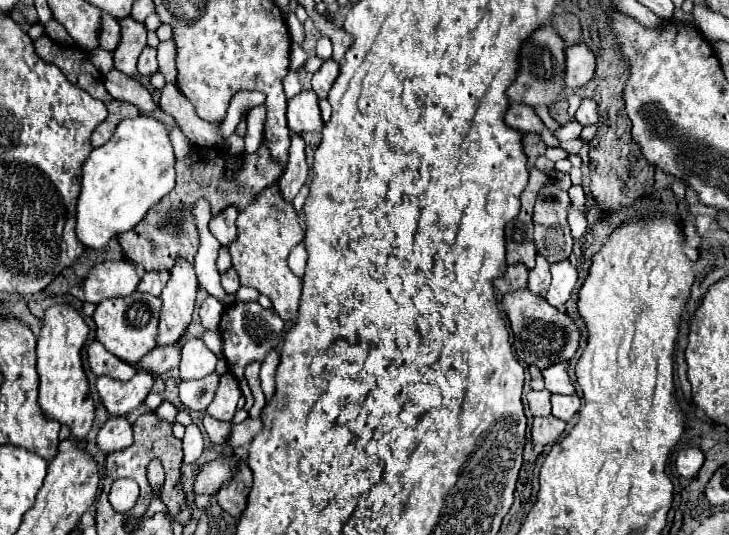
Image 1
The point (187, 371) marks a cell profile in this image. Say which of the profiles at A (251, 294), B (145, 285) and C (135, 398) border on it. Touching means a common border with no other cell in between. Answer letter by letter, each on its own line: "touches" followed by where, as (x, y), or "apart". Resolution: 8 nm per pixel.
A: apart
B: apart
C: apart

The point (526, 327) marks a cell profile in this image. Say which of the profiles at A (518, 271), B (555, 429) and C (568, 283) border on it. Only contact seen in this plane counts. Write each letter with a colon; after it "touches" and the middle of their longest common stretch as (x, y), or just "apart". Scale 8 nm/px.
A: touches (517, 290)
B: apart
C: touches (551, 304)

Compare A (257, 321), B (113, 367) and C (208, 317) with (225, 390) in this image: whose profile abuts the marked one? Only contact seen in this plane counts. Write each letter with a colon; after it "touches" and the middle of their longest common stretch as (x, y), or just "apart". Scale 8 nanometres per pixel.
A: touches (237, 381)
B: apart
C: apart

